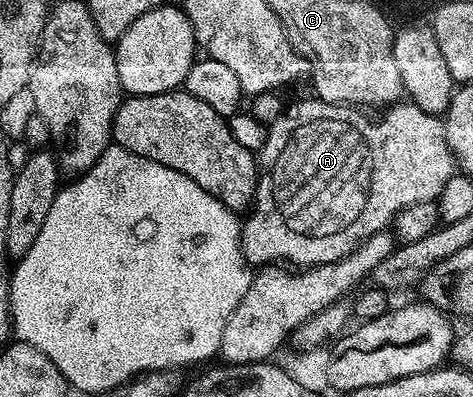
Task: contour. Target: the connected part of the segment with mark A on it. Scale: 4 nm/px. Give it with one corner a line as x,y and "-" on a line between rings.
311,97
308,103
301,104
299,111
295,107
288,106
283,114
277,117
277,121
273,121
267,127
269,149
265,150
271,155
279,153
279,159
277,159
279,173
283,173
283,169
291,169
293,177
299,173
297,175
299,181
293,179
291,187
359,187
361,185
365,187
363,205
359,213
337,231
331,231
325,235
305,233
305,231
293,229
285,219
277,203
275,187
262,187
259,183
255,190
255,202
246,216
248,219
242,220
239,237
239,243
243,246
243,256
246,257
248,264
289,265
287,263
292,263
292,268
306,269
315,267
315,261
332,263
338,259
344,259
353,241
360,239
361,242
365,242
369,239
369,233
377,234
381,231
381,225
389,221
387,219
389,215
398,215
411,205
438,200
441,189
445,189
451,176
456,174
457,159
447,144
443,119
440,116
425,113
425,109
421,109
413,102
396,101
390,104
384,110
387,112
380,119
374,119
371,116
374,114
354,105
324,103
315,97

